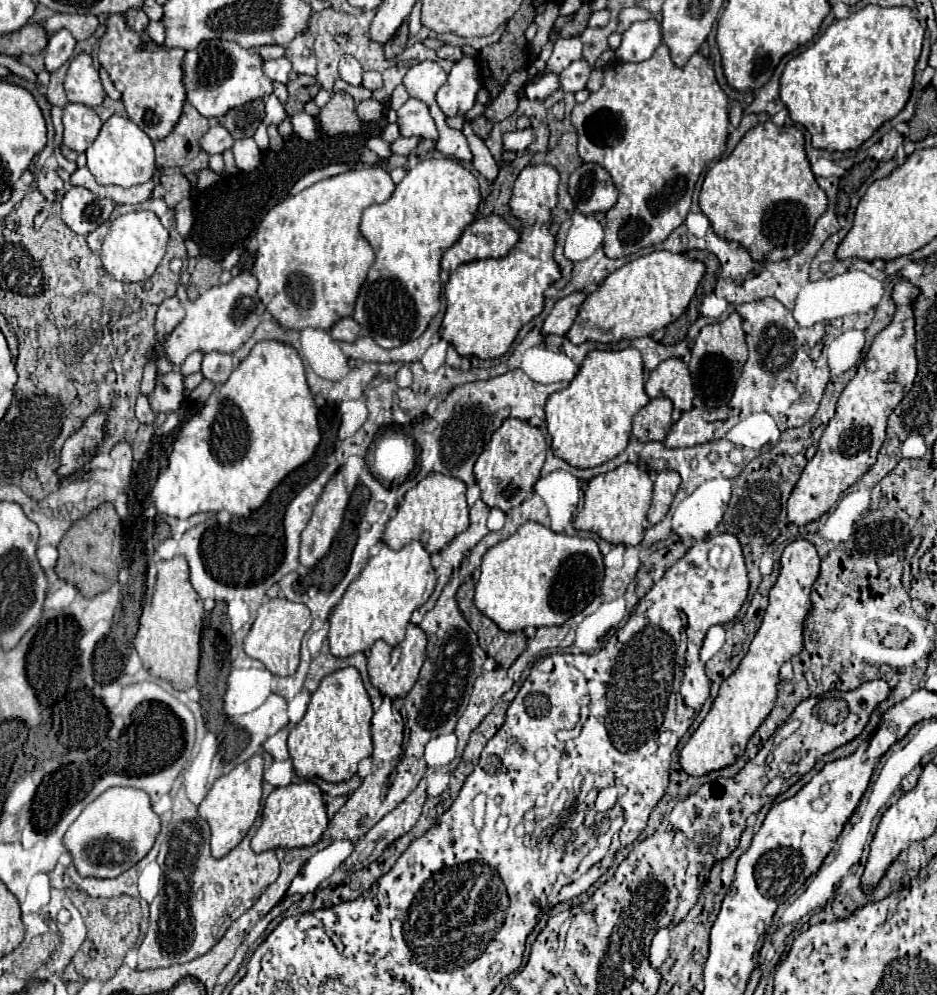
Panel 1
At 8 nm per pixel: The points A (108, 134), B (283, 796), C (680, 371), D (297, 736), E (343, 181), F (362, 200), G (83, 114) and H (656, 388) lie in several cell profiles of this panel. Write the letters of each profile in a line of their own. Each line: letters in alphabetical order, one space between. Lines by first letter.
A
B
C H
D
E F
G

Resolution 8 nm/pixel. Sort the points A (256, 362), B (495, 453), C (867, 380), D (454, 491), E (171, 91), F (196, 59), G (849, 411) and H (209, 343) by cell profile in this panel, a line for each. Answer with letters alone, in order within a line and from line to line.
A
B
C G
D
E
F
H

